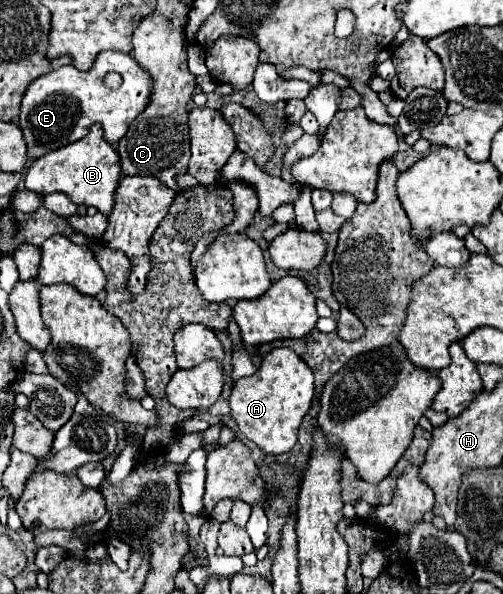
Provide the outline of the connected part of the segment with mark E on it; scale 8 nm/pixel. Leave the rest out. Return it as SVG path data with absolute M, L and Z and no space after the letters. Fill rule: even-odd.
M119 51L99 53L95 65L89 71L79 71L73 65L55 69L27 87L27 95L21 103L19 127L27 143L29 159L39 159L41 155L79 141L89 133L93 123L101 123L105 139L115 145L129 129L133 119L147 107L153 81L147 69L143 69L133 55ZM107 73L119 73L123 83L119 89L107 89L103 77Z

